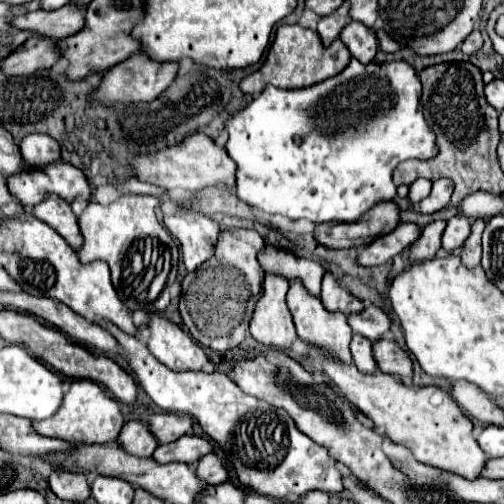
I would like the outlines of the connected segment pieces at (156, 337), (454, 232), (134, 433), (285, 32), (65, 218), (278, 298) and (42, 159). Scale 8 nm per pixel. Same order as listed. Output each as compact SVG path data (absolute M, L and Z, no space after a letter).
M153 314L151 320L149 320L149 330L151 330L151 336L149 336L149 352L159 360L163 362L165 366L173 368L173 370L201 370L205 364L207 364L207 354L203 352L201 346L195 346L195 340L183 332L175 322L171 322L169 318L165 318L163 314Z
M453 216L447 222L447 228L443 232L443 248L445 250L455 250L455 248L463 246L463 242L469 236L469 230L471 230L471 222L467 218Z
M129 420L123 426L117 442L121 444L123 450L129 450L131 454L145 454L145 456L153 456L155 448L159 446L149 426L141 420Z
M281 24L275 32L275 40L271 44L269 50L269 58L265 62L265 66L257 72L253 72L251 76L241 80L241 90L245 94L253 94L257 96L265 84L273 84L277 88L305 88L305 86L313 86L317 82L323 82L325 78L331 78L333 74L339 74L341 68L345 68L351 60L351 54L347 50L347 46L337 38L333 40L331 46L323 46L319 34L315 30L303 28L299 24Z
M47 194L45 200L41 200L35 208L33 208L33 214L47 222L55 232L59 232L65 242L71 246L71 248L79 248L83 238L81 238L81 232L79 232L79 226L77 226L77 218L69 206L69 202L61 200L57 194Z
M265 274L263 294L255 304L249 320L253 338L265 346L287 348L297 340L291 312L285 302L289 280L279 274Z
M27 134L19 142L21 156L25 158L27 166L47 166L49 162L59 158L59 146L47 134Z

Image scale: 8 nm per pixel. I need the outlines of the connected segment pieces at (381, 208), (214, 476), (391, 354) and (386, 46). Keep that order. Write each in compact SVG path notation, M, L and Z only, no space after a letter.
M377 202L361 220L353 224L315 224L313 236L327 248L359 248L367 240L389 234L399 224L395 202Z
M209 454L207 458L201 458L201 462L197 462L195 470L201 474L201 478L205 478L207 484L213 484L213 486L229 480L229 470L217 454Z
M381 338L379 342L373 342L373 356L381 372L395 374L395 376L411 376L413 366L407 352L403 352L393 340Z
M379 30L377 38L379 38L381 50L385 50L385 52L397 52L397 50L401 50L401 44L397 44L393 38L389 38L389 34L385 34L385 30Z

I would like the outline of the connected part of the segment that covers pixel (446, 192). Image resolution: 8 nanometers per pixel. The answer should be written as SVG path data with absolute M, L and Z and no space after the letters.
M449 178L433 180L433 188L431 188L429 196L419 202L419 210L423 214L433 214L437 210L443 210L445 206L449 206L451 192L453 192L453 182Z

